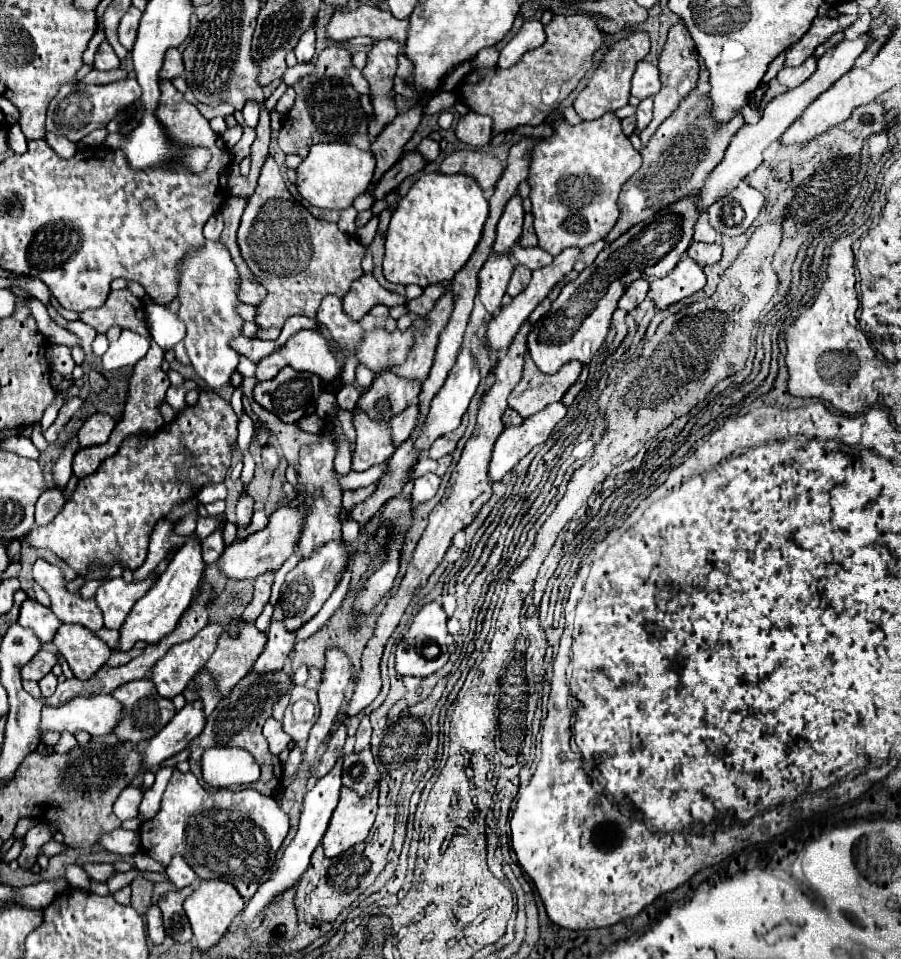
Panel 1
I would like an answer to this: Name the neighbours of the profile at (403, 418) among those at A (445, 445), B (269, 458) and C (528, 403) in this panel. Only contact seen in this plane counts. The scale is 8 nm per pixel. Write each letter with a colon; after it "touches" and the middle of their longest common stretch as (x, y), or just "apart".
A: apart
B: apart
C: apart

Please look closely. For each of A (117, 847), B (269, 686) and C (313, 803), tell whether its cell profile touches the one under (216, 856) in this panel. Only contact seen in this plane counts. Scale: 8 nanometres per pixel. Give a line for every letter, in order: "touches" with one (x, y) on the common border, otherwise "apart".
A: touches (139, 840)
B: touches (261, 792)
C: touches (264, 881)

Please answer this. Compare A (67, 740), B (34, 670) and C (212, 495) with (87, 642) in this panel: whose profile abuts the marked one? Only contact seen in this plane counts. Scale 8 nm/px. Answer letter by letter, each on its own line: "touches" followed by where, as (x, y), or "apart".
A: apart
B: touches (57, 651)
C: apart

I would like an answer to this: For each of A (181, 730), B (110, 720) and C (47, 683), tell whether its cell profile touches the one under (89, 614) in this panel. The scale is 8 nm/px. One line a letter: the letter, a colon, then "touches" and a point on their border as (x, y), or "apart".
A: apart
B: apart
C: apart

